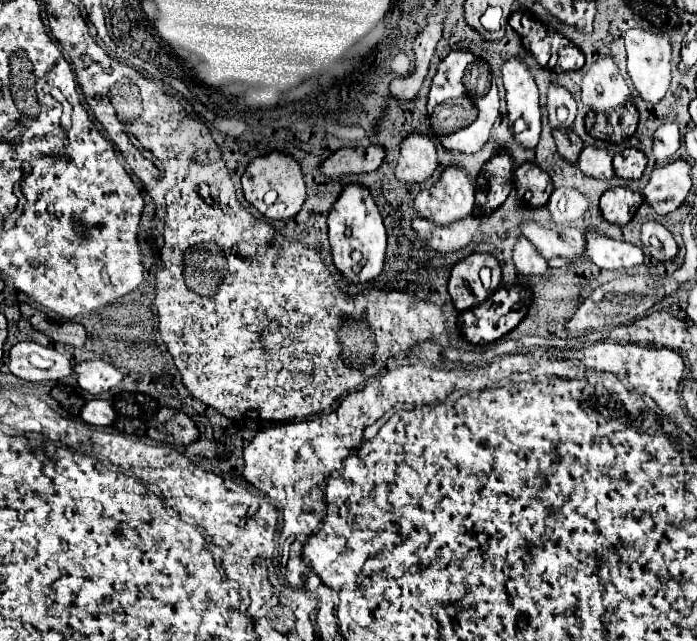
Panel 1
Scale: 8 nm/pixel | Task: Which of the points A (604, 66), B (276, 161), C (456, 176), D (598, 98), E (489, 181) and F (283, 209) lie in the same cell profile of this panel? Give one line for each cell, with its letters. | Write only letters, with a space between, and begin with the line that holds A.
A D
B F
C
E

